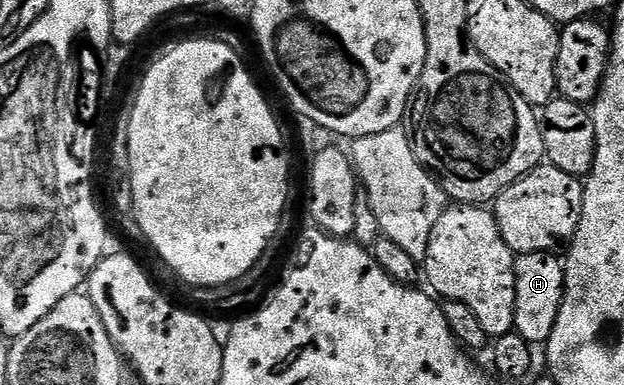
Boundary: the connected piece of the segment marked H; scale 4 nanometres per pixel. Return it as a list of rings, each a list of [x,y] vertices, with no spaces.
[[[552,252],[523,254],[514,259],[515,266],[515,318],[514,329],[531,346],[548,345],[555,318],[565,293],[565,266],[560,255]]]

